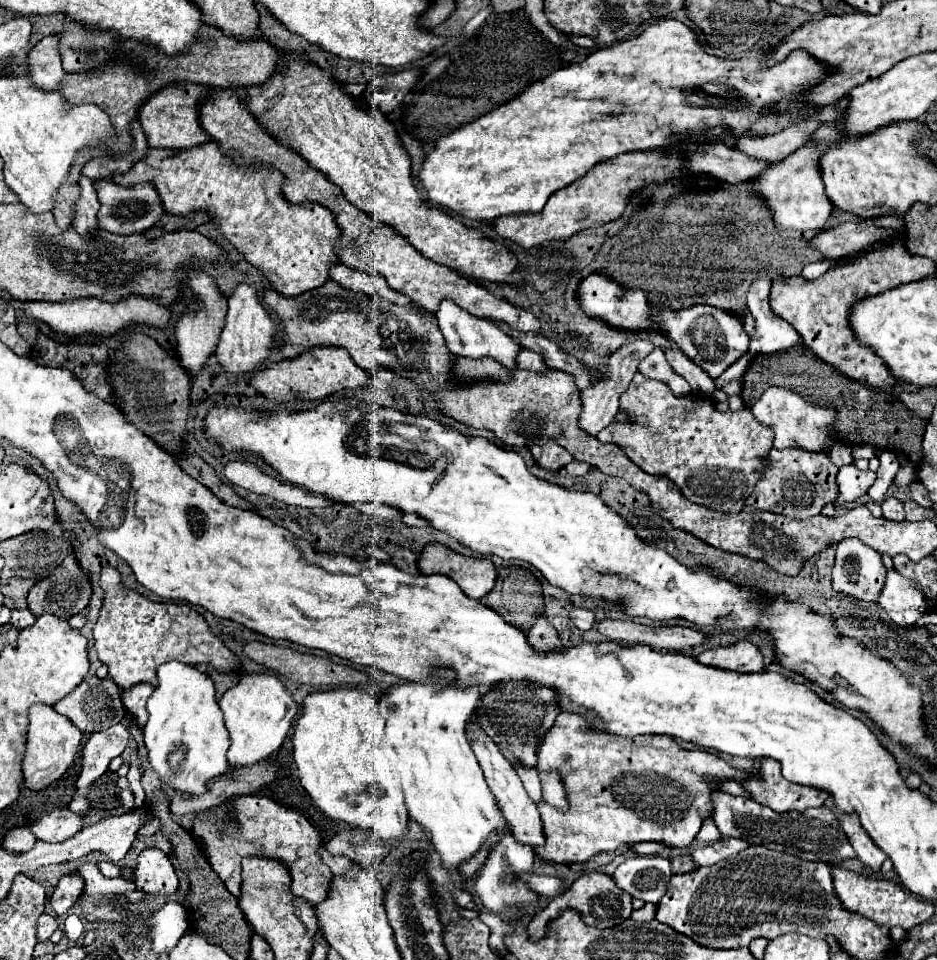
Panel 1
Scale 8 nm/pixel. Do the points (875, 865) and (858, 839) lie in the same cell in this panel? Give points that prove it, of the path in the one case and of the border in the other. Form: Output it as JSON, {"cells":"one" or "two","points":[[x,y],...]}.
{"cells":"one","points":[[865,854]]}

